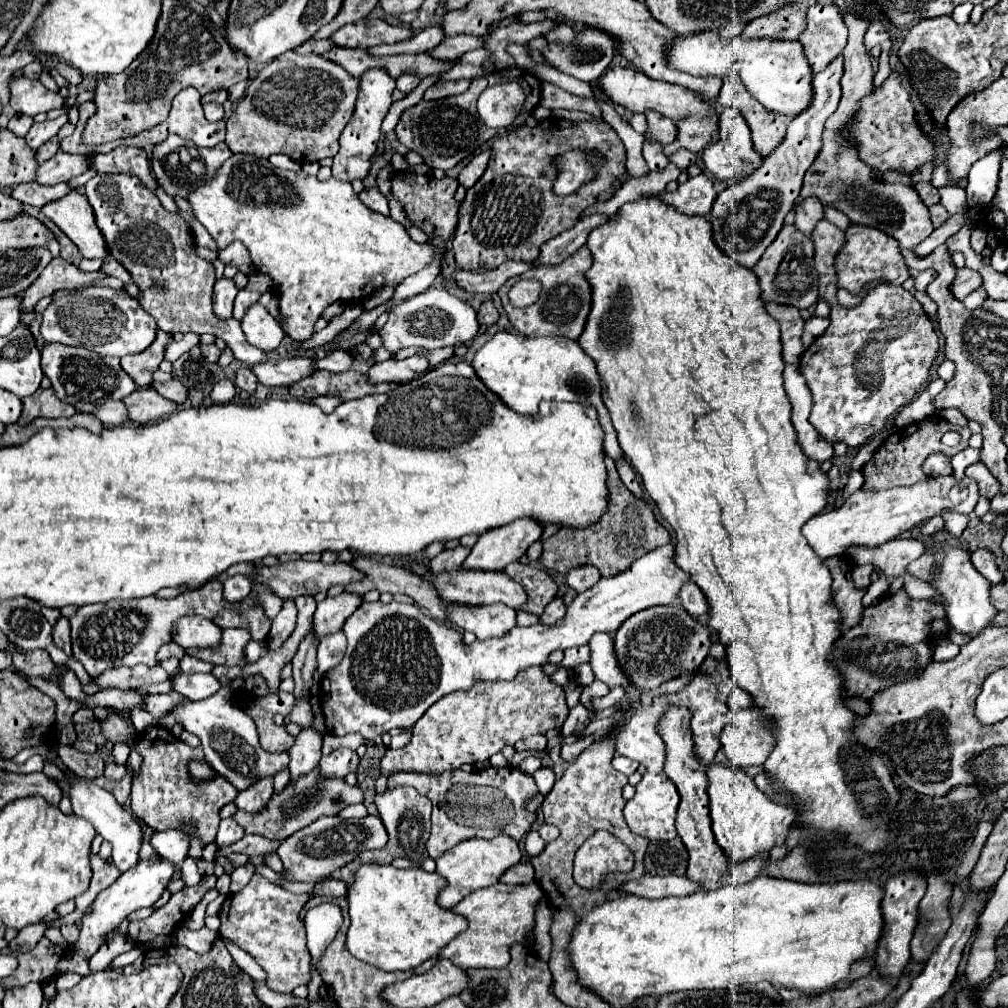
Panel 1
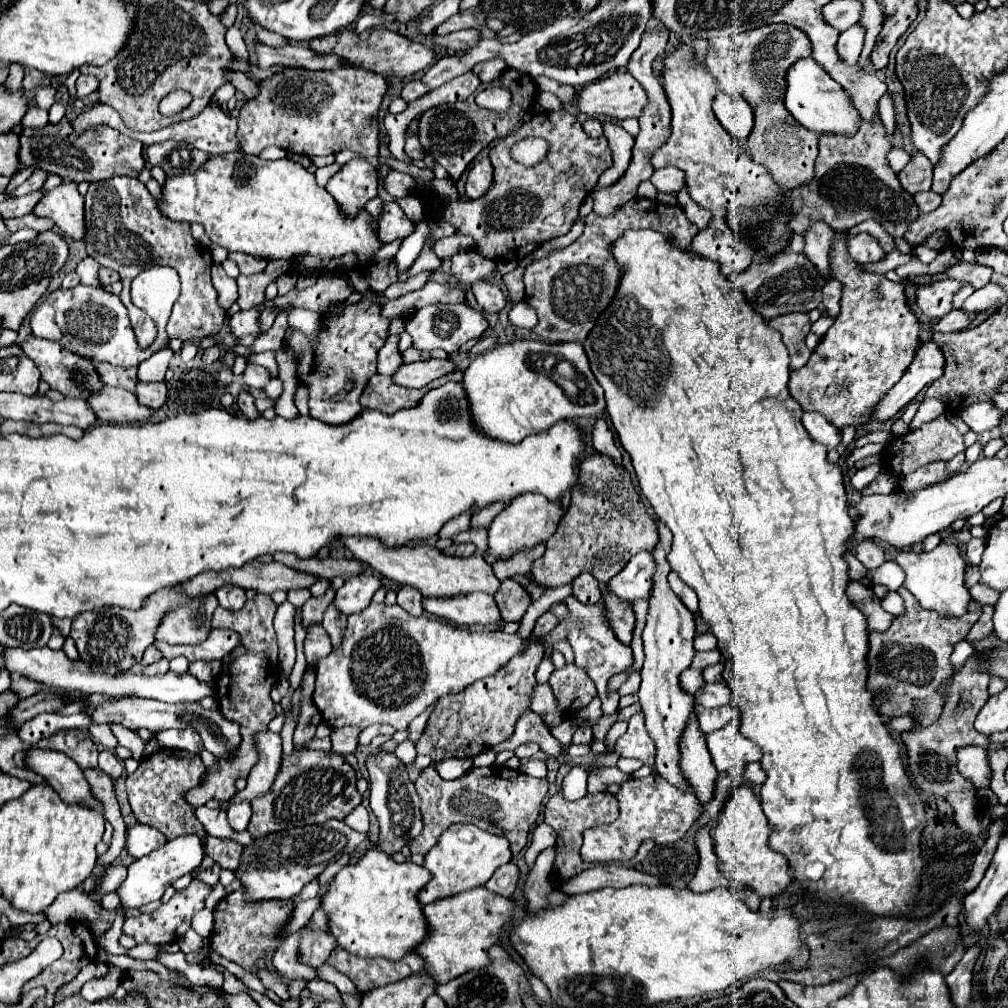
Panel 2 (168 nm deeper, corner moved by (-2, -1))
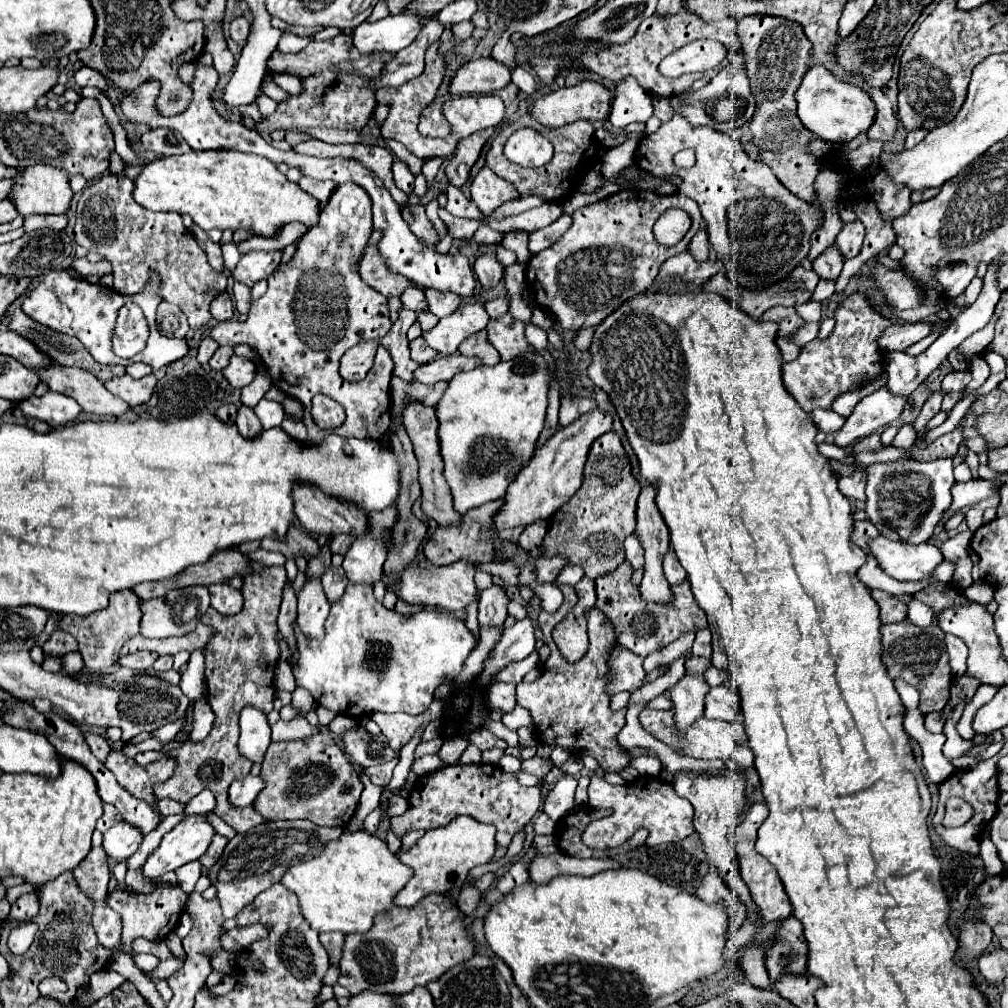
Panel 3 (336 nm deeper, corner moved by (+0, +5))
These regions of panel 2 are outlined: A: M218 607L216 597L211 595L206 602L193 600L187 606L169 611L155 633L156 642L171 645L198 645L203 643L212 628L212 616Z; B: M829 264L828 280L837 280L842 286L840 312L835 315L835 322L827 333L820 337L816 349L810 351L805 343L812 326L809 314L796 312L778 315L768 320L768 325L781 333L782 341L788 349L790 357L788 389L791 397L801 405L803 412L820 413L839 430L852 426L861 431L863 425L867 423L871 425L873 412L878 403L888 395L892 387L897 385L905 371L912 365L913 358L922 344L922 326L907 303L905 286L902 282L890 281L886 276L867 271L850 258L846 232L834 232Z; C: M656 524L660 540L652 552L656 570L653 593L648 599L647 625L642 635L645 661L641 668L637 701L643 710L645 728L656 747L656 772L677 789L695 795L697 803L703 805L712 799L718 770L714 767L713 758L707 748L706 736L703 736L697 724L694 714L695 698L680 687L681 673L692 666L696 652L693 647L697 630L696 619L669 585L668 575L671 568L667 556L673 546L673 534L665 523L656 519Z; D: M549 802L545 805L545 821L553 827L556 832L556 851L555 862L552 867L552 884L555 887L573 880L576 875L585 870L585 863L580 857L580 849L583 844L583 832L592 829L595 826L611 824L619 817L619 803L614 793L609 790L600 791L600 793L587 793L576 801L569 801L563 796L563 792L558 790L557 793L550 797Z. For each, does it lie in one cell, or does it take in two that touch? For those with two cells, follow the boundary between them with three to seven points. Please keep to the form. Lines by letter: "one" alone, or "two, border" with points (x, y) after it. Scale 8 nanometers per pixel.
A: one
B: two, border (812, 352), (802, 366), (795, 370), (790, 370)
C: two, border (693, 713), (680, 736), (679, 746), (681, 775), (695, 794)
D: one

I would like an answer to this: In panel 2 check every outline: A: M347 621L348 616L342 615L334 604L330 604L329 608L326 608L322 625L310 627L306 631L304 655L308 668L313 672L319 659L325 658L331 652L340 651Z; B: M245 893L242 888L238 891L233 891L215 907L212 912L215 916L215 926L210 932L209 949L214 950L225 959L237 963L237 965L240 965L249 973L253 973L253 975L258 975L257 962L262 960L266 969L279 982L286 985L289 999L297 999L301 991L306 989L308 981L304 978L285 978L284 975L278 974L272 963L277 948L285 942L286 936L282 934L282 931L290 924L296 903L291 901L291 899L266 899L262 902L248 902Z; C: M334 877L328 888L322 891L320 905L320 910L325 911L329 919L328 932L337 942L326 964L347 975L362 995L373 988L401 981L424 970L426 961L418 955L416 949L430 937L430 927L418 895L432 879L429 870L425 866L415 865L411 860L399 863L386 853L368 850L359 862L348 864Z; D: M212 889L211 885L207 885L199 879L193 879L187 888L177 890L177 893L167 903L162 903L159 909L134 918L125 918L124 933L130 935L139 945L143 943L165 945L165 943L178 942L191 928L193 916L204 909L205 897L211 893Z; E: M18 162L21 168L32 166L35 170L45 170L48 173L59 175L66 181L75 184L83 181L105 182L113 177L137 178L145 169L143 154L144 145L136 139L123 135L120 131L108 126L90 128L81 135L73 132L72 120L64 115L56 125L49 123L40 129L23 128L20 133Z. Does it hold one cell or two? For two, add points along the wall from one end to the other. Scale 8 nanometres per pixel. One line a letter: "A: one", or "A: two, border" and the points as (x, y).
A: two, border (322, 625), (330, 640), (332, 651)
B: one
C: two, border (337, 946), (359, 956), (381, 957), (392, 961), (402, 958), (408, 952), (415, 952)
D: one
E: one

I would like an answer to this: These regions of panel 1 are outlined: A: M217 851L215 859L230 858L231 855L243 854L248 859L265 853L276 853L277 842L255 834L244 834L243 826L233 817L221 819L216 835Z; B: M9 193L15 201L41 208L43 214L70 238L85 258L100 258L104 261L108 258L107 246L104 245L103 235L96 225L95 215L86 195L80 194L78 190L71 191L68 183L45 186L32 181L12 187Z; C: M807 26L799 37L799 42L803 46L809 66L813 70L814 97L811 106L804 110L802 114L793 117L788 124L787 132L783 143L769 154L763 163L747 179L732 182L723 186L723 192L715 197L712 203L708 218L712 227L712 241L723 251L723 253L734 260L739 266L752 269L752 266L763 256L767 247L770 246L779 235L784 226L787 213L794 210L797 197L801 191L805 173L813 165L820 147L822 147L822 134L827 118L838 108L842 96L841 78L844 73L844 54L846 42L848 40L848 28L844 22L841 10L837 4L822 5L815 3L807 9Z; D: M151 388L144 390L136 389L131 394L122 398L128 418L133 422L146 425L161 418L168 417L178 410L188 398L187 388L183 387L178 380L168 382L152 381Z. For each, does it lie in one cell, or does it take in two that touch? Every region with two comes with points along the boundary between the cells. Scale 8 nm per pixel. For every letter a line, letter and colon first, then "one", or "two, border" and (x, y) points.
A: two, border (244, 835), (228, 844), (217, 845)
B: two, border (70, 191), (61, 197), (45, 203), (42, 208)
C: two, border (841, 53), (822, 69), (814, 73)
D: two, border (151, 388), (168, 400), (174, 401), (179, 406)

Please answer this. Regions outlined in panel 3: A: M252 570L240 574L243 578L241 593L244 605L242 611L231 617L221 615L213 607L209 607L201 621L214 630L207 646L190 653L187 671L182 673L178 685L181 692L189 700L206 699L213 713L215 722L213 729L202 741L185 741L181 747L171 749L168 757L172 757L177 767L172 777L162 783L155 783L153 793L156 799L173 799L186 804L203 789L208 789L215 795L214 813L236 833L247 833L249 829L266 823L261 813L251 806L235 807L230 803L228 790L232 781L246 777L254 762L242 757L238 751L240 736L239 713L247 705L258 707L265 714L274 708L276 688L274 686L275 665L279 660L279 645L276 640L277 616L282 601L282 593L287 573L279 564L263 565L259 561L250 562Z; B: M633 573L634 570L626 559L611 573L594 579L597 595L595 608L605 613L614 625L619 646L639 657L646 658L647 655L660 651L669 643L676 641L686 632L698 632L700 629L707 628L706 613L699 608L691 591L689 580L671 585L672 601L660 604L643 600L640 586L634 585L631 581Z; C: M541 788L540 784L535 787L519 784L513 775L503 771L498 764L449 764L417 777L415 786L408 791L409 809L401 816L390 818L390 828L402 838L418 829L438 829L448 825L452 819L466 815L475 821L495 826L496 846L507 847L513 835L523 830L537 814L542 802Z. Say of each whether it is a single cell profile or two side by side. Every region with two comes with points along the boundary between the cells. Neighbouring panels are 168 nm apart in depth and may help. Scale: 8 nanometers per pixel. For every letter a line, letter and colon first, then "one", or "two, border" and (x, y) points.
A: two, border (204, 648), (203, 673), (204, 698)
B: one
C: one

